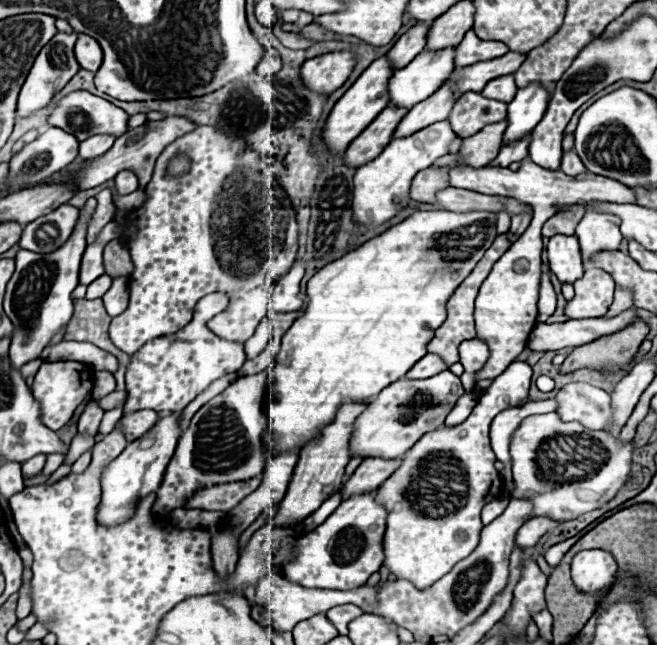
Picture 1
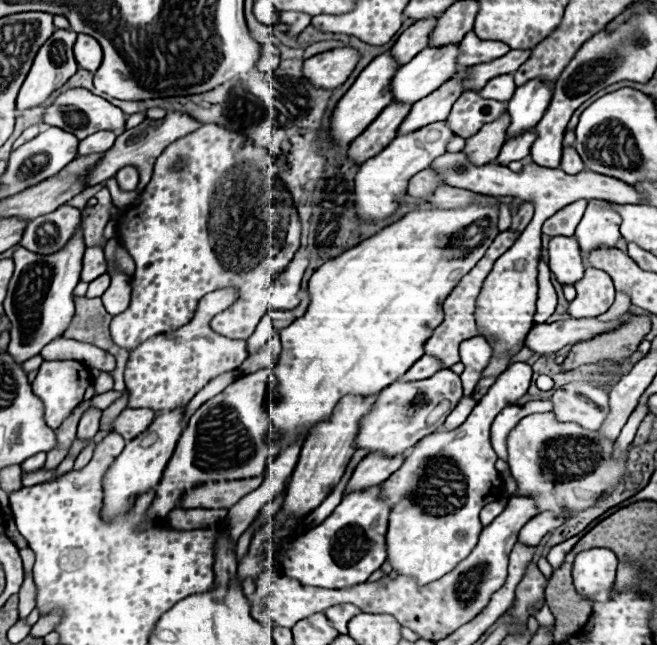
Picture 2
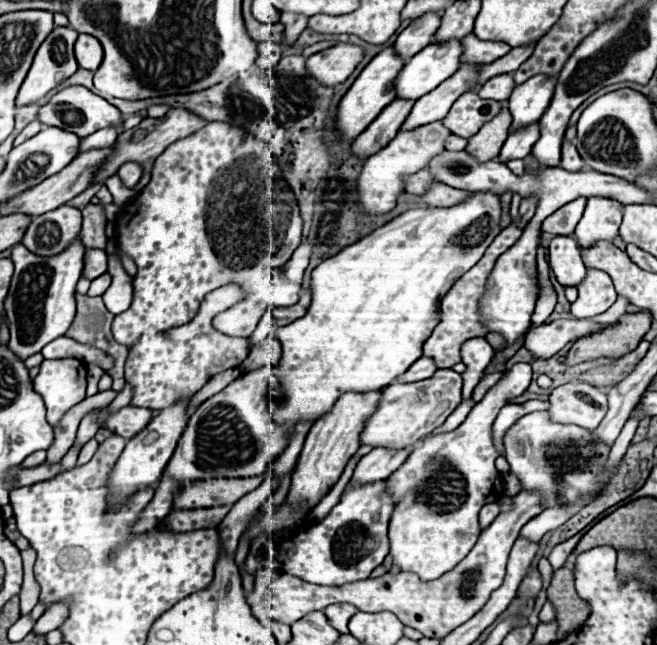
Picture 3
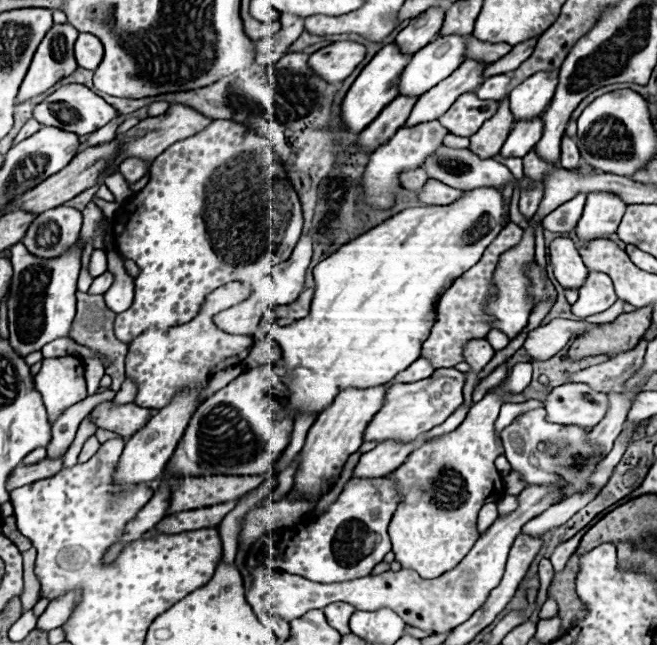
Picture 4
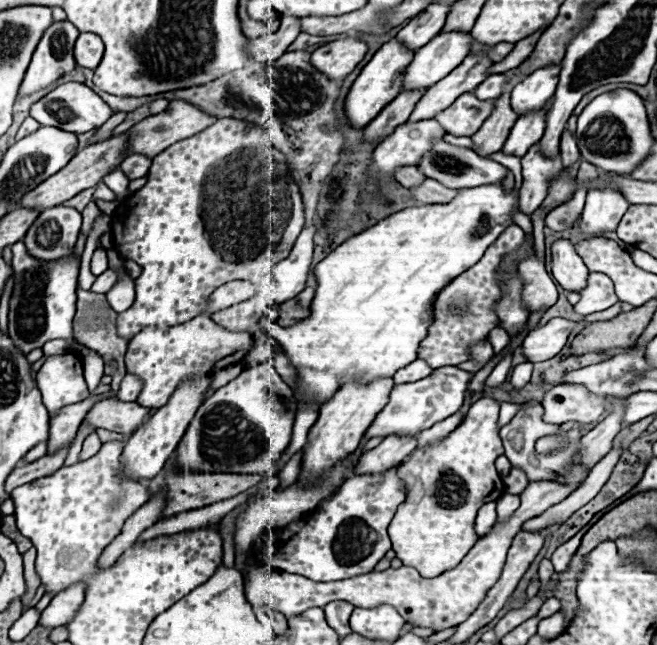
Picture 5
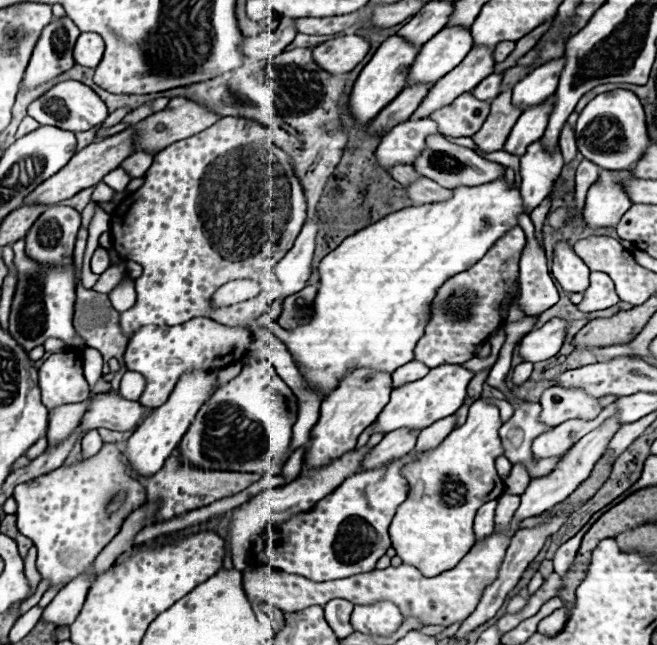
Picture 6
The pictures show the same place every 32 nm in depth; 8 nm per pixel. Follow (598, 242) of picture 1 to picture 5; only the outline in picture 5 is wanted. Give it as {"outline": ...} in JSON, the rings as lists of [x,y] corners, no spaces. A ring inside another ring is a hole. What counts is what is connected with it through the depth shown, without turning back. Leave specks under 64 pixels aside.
{"outline":[[[606,186],[588,190],[586,206],[580,220],[580,230],[588,236],[600,236],[600,232],[616,230],[630,202],[622,196],[622,192]]]}

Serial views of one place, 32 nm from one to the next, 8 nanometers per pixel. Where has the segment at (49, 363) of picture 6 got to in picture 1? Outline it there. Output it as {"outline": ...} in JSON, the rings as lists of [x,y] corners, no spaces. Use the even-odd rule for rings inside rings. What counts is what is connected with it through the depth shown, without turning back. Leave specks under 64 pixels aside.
{"outline":[[[74,360],[42,362],[32,382],[34,398],[42,404],[42,422],[52,430],[62,428],[72,418],[74,410],[86,400],[88,390],[92,390],[92,368]]]}

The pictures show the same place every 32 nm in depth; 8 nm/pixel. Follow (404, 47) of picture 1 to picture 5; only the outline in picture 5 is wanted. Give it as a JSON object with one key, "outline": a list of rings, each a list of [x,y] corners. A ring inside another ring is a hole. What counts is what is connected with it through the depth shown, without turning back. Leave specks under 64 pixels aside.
{"outline":[[[434,2],[434,6],[428,6],[426,10],[422,10],[422,14],[414,16],[400,32],[398,32],[398,40],[404,42],[408,48],[418,50],[422,48],[426,42],[430,42],[434,38],[434,34],[438,34],[446,22],[446,14],[450,12],[448,4],[438,4]]]}

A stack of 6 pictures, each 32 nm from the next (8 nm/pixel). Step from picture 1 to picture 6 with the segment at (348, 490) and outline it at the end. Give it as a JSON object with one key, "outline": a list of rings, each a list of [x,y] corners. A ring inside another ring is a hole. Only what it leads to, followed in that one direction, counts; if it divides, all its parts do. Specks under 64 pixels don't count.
{"outline":[[[394,430],[390,434],[384,434],[382,442],[378,446],[374,446],[372,452],[364,458],[362,470],[384,466],[390,460],[408,454],[416,444],[418,434],[420,434],[420,430],[418,432],[416,430]]]}

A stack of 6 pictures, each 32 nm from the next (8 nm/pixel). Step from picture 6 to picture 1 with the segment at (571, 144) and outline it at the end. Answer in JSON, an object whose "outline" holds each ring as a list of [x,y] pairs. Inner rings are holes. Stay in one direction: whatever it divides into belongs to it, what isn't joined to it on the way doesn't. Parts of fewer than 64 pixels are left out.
{"outline":[[[568,150],[568,152],[564,152],[560,170],[562,170],[564,174],[568,174],[568,176],[578,176],[578,174],[586,172],[586,168],[582,166],[582,160],[578,158],[578,154],[574,154],[574,150]]]}

